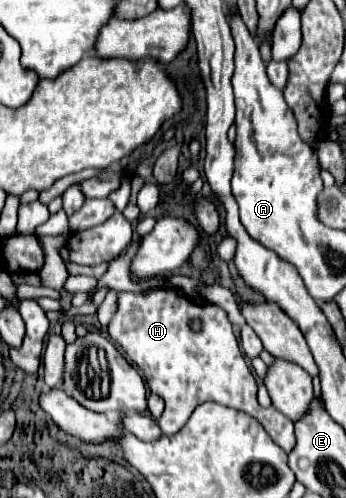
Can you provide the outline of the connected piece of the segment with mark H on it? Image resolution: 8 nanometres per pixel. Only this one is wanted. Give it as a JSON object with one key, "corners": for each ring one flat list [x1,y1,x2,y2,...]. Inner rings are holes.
{"corners":[[160,289,150,293,118,292,118,309,107,327,107,333,116,341,128,359,142,369,150,393,160,395,166,403,162,417,158,419,164,435,178,433,192,411,204,401,216,401,226,407,240,409,262,423,266,433,286,453,294,447,294,425,286,421,282,413,262,409,256,399,256,381,240,353,232,325,226,319,226,311,220,307,196,307,186,299,182,291],[128,311,132,317,122,319,120,313],[192,321,200,321,200,331,192,329]]}

